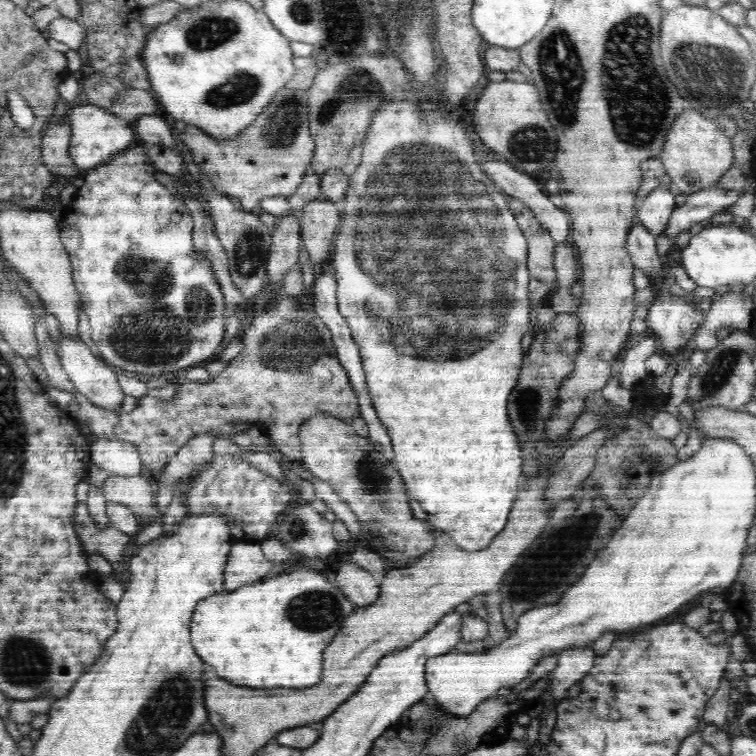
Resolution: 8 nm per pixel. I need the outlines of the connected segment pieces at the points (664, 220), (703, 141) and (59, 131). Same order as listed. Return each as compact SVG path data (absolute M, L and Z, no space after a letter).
M665 187L656 188L638 207L637 222L656 237L663 234L667 230L672 212L678 206L674 197L674 191L668 192Z
M688 110L676 118L676 124L672 124L660 156L673 187L677 192L689 195L718 183L718 180L732 167L735 148L732 139L720 129L717 122L710 122L702 114Z
M67 120L52 122L45 129L41 160L53 175L70 177L83 171L74 165L74 161L70 157L71 134L72 131Z

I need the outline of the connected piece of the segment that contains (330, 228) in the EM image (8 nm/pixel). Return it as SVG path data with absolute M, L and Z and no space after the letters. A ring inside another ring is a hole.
M320 198L310 201L299 213L301 237L312 262L322 262L332 257L333 240L338 233L345 199L336 203Z

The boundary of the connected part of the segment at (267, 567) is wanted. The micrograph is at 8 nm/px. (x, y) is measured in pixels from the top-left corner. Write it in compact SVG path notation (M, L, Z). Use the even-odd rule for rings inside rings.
M238 542L230 548L226 559L223 588L226 591L233 591L243 584L255 583L273 572L276 566L264 556L259 542L256 544Z

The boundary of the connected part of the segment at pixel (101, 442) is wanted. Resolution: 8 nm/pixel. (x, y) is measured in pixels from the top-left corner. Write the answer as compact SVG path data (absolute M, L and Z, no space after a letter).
M97 439L89 447L89 455L96 466L112 475L138 476L144 471L140 453L132 444L112 439Z

